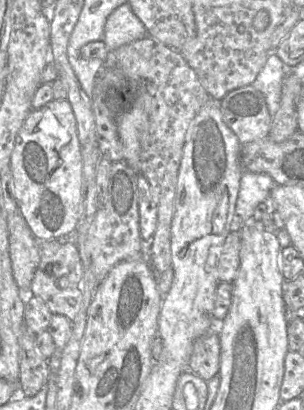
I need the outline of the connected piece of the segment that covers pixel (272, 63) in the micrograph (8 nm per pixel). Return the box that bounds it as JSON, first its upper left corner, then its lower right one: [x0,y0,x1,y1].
[252,51,288,117]

